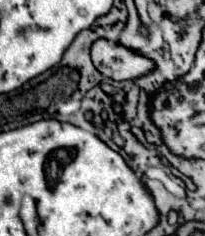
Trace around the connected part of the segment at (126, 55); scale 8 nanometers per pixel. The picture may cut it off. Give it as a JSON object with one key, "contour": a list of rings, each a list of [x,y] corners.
{"contour":[[[109,40],[93,42],[91,60],[95,68],[111,80],[133,80],[155,68],[149,58]]]}

